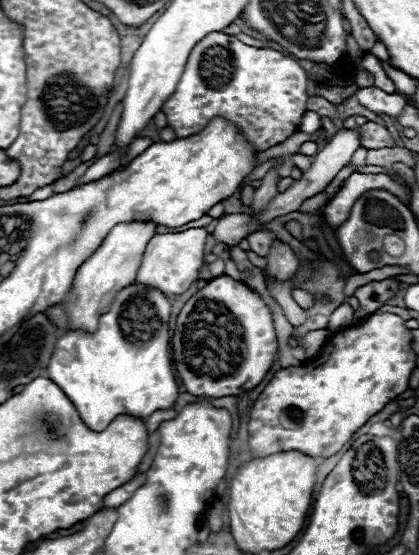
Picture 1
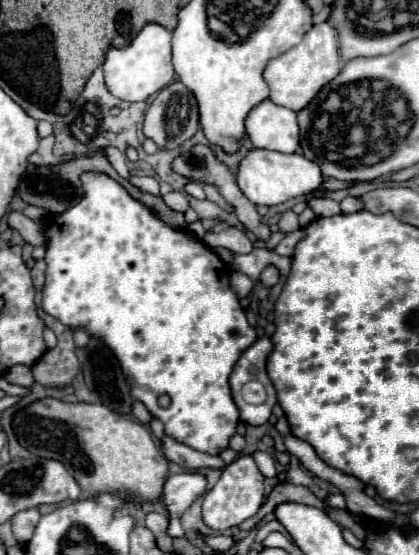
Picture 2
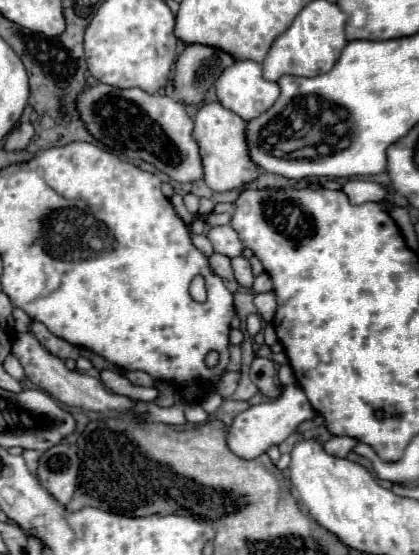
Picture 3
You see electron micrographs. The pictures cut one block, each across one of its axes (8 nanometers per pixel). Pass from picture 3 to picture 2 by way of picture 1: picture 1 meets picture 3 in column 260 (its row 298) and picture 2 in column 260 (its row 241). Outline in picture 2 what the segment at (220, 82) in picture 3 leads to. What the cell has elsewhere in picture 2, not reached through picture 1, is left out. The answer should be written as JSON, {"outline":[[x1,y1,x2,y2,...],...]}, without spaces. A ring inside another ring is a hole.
{"outline":[[270,100,260,102,256,108,250,110,246,118,246,132,254,148,264,148,264,150,274,150,274,152,284,152,284,154,294,154,300,148,300,126,296,124,296,112,278,106]]}

